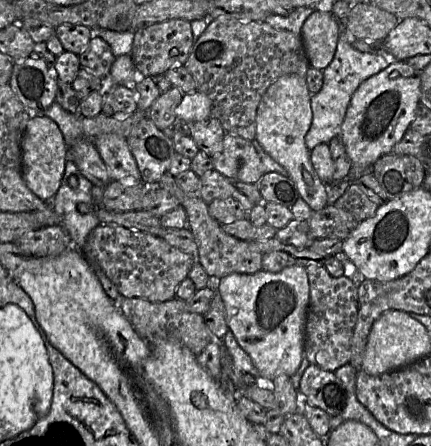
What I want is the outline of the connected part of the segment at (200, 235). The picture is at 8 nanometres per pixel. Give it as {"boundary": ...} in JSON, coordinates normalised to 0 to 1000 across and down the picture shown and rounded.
{"boundary":[[[390,386],[376,392],[364,417],[387,426],[411,444],[418,460],[429,469],[436,498],[434,509],[445,520],[459,554],[457,585],[478,608],[490,628],[501,630],[541,612],[589,614],[608,605],[608,567],[585,558],[578,543],[557,538],[522,522],[513,502],[494,491],[483,478],[483,457],[459,437],[436,437],[406,408]]]}

